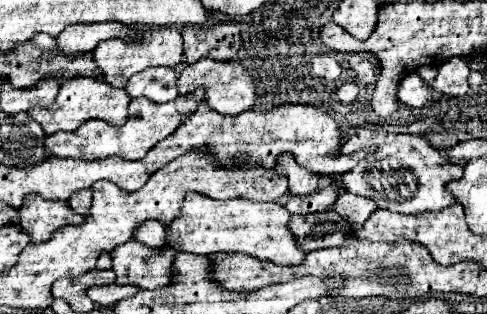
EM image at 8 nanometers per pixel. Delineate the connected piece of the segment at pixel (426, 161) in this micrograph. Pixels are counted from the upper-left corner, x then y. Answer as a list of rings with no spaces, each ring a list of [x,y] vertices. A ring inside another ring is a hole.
[[[360,130],[358,138],[348,138],[342,144],[344,154],[352,154],[356,150],[370,150],[358,166],[354,166],[354,174],[340,174],[340,186],[346,192],[356,196],[364,196],[376,202],[378,208],[398,212],[398,214],[416,214],[416,212],[440,212],[450,206],[454,200],[446,192],[446,184],[454,178],[462,176],[462,166],[452,164],[440,156],[440,152],[430,146],[420,136],[412,134],[386,134],[376,130]]]

